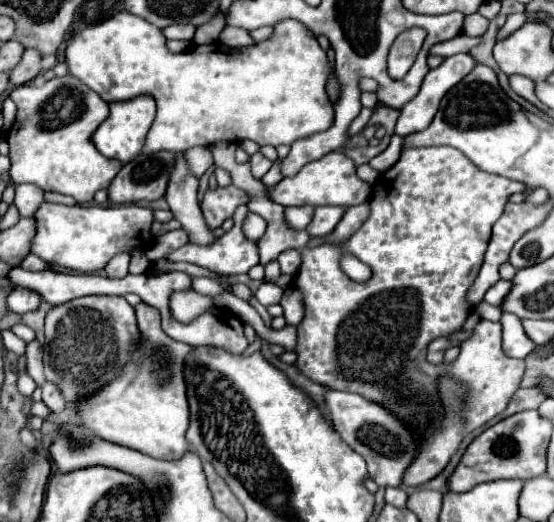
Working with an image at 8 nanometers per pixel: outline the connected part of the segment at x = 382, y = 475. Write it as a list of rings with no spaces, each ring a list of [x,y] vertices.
[[[327,391],[325,405],[339,437],[367,461],[369,477],[379,487],[383,483],[387,483],[387,487],[399,487],[401,475],[415,455],[415,441],[411,431],[403,423],[397,423],[397,419],[391,417],[391,413],[385,411],[381,405],[367,403],[361,395],[355,393]]]

